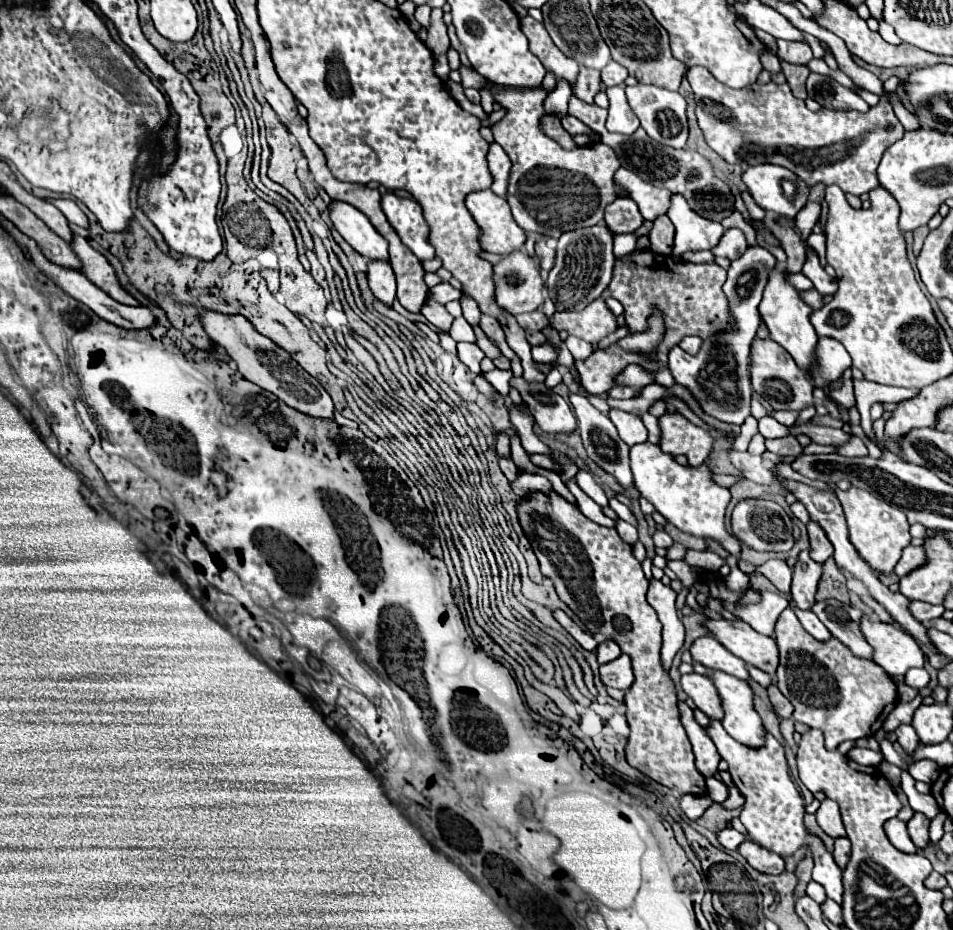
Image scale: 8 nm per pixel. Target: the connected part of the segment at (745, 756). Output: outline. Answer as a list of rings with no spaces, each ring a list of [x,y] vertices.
[[[712,720],[712,726],[706,728],[706,732],[714,740],[720,756],[728,762],[730,776],[732,776],[734,784],[738,786],[738,790],[746,798],[740,820],[746,826],[748,834],[744,836],[736,830],[718,832],[718,840],[722,842],[722,846],[726,850],[736,850],[744,838],[750,838],[758,846],[762,844],[766,850],[772,850],[772,852],[784,856],[784,854],[796,852],[800,846],[806,844],[814,854],[812,880],[818,882],[826,890],[828,898],[842,904],[842,894],[844,894],[842,870],[838,870],[832,854],[826,852],[824,844],[816,836],[808,834],[808,830],[804,826],[804,802],[802,802],[802,798],[800,798],[800,794],[798,794],[790,774],[788,774],[784,748],[778,744],[778,740],[774,740],[774,736],[766,734],[766,746],[762,750],[750,750],[748,746],[742,746],[740,742],[730,738],[730,734],[726,734],[726,730],[722,728],[722,722],[718,722],[718,720]]]

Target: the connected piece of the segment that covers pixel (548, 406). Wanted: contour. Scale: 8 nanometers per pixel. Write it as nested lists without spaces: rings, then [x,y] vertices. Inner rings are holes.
[[[512,376],[510,386],[516,388],[522,400],[528,404],[536,424],[548,434],[570,434],[576,430],[576,416],[568,402],[546,388],[542,382],[528,382],[524,376]]]

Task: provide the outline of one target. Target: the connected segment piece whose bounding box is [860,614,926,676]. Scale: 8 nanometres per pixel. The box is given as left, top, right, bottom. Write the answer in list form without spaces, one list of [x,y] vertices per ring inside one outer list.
[[[866,614],[860,620],[860,630],[868,644],[874,648],[874,662],[880,664],[890,676],[902,676],[910,668],[924,666],[924,652],[912,636],[898,626],[872,622]]]

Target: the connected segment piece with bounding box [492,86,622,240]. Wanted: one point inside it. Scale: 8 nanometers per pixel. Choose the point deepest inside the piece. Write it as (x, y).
(551, 191)

